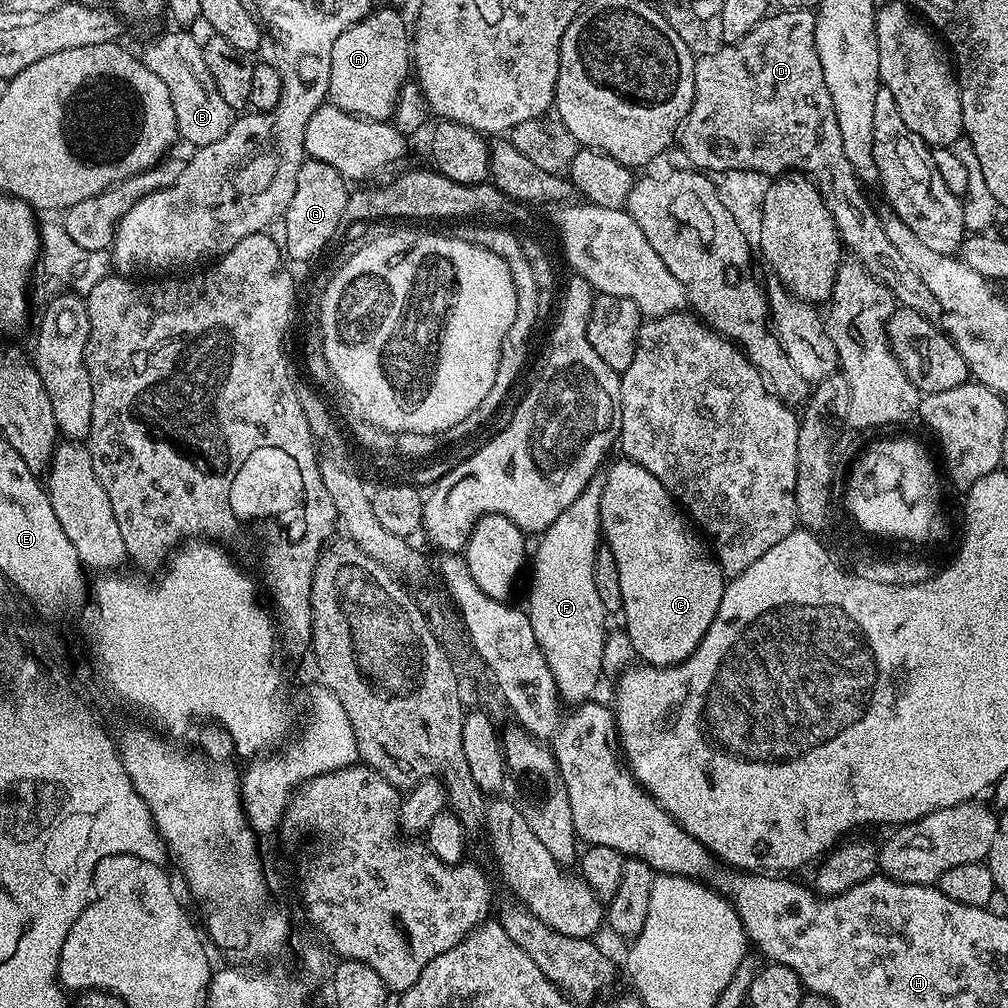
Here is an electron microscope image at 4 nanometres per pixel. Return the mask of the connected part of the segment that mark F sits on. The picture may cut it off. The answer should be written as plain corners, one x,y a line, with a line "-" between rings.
597,474
558,518
544,532
539,533
536,544
536,557
531,557
532,593
528,596
526,611
530,618
530,626
534,626
534,638
538,638
538,646
546,658
546,666
550,666
550,674
554,674
557,693
565,705
579,706
589,699
588,696
596,688
600,680
600,671
604,668
604,619
606,613
598,598
594,586
594,558
602,547
600,531
600,503
604,477

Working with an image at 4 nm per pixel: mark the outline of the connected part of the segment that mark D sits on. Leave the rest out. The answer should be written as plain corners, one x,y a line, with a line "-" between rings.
813,9
776,10
737,44
697,55
694,102
678,129
679,151
686,154
693,169
705,174
734,170
756,171
769,178
787,172
807,174
834,218
841,245
890,290
899,307
918,310
935,321
940,316
938,298
886,238
877,205
868,201
867,191
842,151
834,102
822,78
822,62
818,62
815,29

